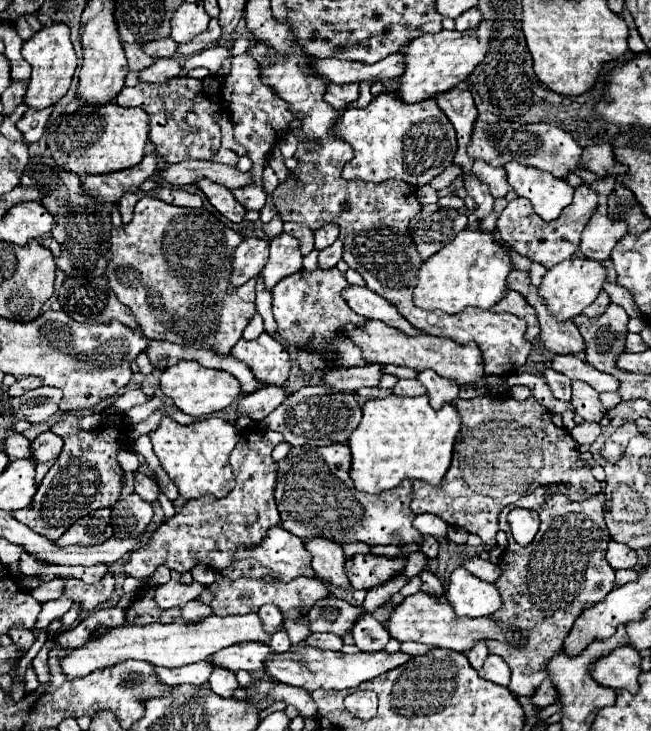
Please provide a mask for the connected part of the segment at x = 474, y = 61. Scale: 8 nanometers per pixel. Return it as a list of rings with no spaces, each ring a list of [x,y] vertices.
[[[482,21],[474,29],[466,31],[446,31],[434,35],[422,35],[414,41],[410,41],[404,49],[404,73],[398,77],[400,87],[396,95],[406,103],[418,103],[424,99],[432,99],[438,93],[454,89],[460,81],[464,81],[474,67],[484,59],[488,51],[488,39],[490,39],[492,23]]]

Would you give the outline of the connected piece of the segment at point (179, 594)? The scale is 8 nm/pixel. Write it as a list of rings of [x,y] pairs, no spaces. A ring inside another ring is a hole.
[[[168,581],[156,589],[156,603],[160,609],[170,609],[178,605],[186,605],[192,599],[198,599],[200,593],[206,589],[206,585],[192,581],[192,583],[182,583],[182,581]]]

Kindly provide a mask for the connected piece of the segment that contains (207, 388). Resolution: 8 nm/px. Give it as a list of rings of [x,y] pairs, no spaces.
[[[180,361],[164,369],[160,375],[160,389],[174,399],[174,405],[182,413],[188,413],[196,419],[226,409],[240,395],[240,383],[234,375],[220,369],[206,369],[198,361]]]

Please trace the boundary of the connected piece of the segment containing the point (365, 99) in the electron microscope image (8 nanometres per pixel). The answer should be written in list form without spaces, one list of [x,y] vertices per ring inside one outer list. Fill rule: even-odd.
[[[360,83],[359,99],[356,99],[354,103],[350,103],[347,106],[347,108],[348,107],[364,108],[370,103],[372,99],[373,99],[373,96],[370,92],[370,83]]]

